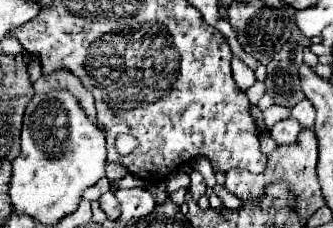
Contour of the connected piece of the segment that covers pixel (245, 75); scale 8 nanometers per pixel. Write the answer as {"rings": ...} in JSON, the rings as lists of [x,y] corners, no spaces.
{"rings":[[[233,55],[231,67],[233,67],[233,79],[239,89],[249,89],[255,83],[255,73],[237,55]]]}

